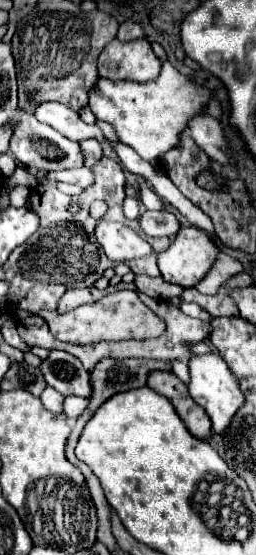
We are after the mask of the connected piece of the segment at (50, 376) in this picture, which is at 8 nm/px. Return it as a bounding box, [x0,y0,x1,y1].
[41,351,91,397]

